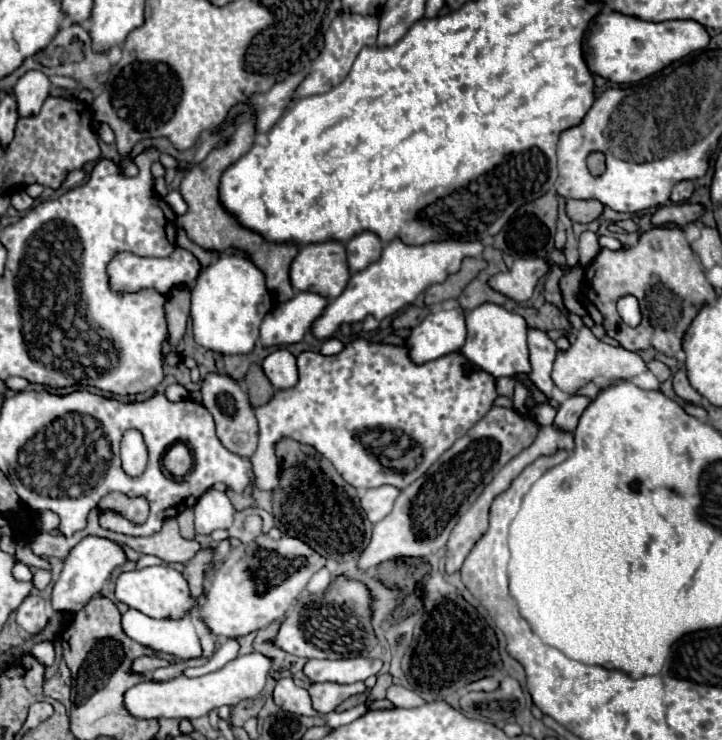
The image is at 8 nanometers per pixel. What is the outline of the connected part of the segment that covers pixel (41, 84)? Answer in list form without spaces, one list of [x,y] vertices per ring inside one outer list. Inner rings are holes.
[[[38,70],[26,72],[16,82],[16,88],[14,88],[14,100],[18,106],[18,116],[20,118],[36,116],[40,112],[40,106],[48,98],[48,90],[50,90],[50,80],[46,74],[38,72]]]

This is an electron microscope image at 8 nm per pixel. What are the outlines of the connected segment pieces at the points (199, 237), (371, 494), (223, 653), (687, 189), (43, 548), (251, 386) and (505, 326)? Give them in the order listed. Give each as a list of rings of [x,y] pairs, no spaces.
[[[244,120],[242,124],[238,124],[238,128],[234,130],[234,134],[230,136],[230,140],[222,146],[222,148],[214,148],[206,160],[204,160],[204,166],[202,162],[198,166],[194,166],[180,182],[180,194],[184,198],[184,202],[188,204],[188,210],[186,214],[178,216],[178,228],[182,228],[186,232],[186,236],[196,242],[200,248],[204,250],[218,250],[218,252],[224,252],[224,250],[230,250],[230,248],[236,248],[236,250],[242,250],[248,254],[248,258],[264,272],[266,276],[266,286],[268,290],[276,296],[278,302],[286,302],[294,296],[294,290],[290,286],[290,278],[288,278],[288,270],[290,270],[290,264],[296,256],[296,246],[294,244],[274,244],[274,242],[268,242],[264,240],[262,236],[242,228],[230,214],[224,212],[224,208],[220,206],[218,202],[218,182],[220,182],[220,174],[230,166],[234,164],[240,156],[244,156],[250,148],[252,148],[252,142],[254,142],[254,120]]]
[[[380,486],[380,488],[366,490],[366,494],[362,496],[362,508],[366,512],[366,518],[372,524],[382,520],[392,510],[398,494],[400,494],[400,490],[394,486]]]
[[[230,638],[230,640],[224,640],[222,646],[216,650],[216,654],[202,666],[194,666],[194,668],[186,668],[182,674],[188,676],[188,678],[194,678],[194,676],[204,676],[208,672],[214,672],[218,668],[222,668],[226,662],[234,660],[238,656],[238,650],[240,650],[240,644],[238,640]]]
[[[690,180],[678,182],[678,184],[674,186],[674,192],[672,192],[670,200],[672,200],[672,202],[686,202],[686,200],[692,196],[692,190],[694,190],[694,184],[692,184]]]
[[[88,526],[82,532],[78,532],[78,536],[74,534],[72,538],[66,538],[62,534],[54,536],[50,532],[38,532],[34,536],[34,540],[30,542],[30,546],[32,546],[34,554],[38,554],[38,556],[44,556],[44,554],[46,556],[66,556],[84,536],[94,536],[94,534],[96,532],[88,530]]]
[[[252,364],[250,366],[250,370],[246,374],[246,386],[248,386],[250,404],[254,408],[266,404],[274,396],[274,386],[266,378],[266,374],[262,374],[262,366],[260,364]]]
[[[482,304],[470,312],[466,312],[466,344],[458,350],[466,364],[476,370],[484,370],[494,378],[528,374],[527,332],[528,325],[520,314],[508,312],[498,304]]]

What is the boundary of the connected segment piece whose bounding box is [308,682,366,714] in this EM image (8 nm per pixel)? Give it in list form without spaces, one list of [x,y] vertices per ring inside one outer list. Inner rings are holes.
[[[322,682],[322,684],[312,684],[308,688],[314,708],[322,714],[332,712],[340,702],[350,698],[352,694],[366,692],[366,686],[362,682],[358,684],[336,684],[336,682]]]

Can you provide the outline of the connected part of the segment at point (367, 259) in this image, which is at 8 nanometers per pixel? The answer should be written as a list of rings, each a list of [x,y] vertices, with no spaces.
[[[362,232],[346,242],[348,266],[352,272],[360,272],[378,260],[382,254],[382,242],[372,232]]]

